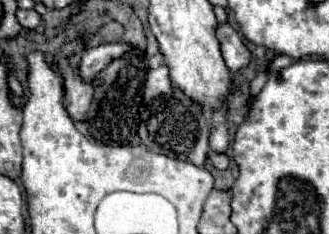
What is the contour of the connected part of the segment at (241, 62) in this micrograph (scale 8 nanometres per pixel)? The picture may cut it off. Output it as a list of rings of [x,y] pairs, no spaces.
[[[226,23],[226,25],[220,25],[218,31],[216,31],[218,39],[220,39],[220,45],[222,45],[222,55],[224,55],[224,61],[226,65],[236,73],[240,69],[244,69],[248,63],[250,63],[250,51],[248,47],[244,45],[244,41],[240,39],[240,35]]]

